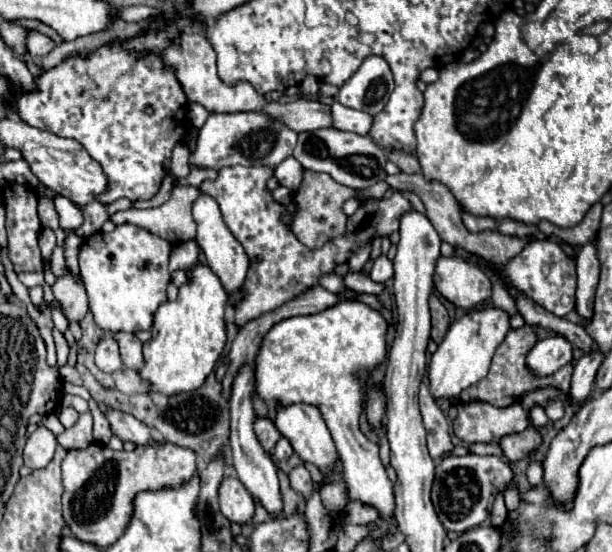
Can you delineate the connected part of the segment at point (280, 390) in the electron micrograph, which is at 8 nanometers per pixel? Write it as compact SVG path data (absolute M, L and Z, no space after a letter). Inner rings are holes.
M341 301L341 303L337 303L337 305L333 305L333 307L329 307L329 309L325 309L325 311L321 311L321 313L315 313L315 315L305 315L305 317L289 317L289 319L285 319L285 321L279 321L279 323L277 323L277 325L273 325L273 329L269 329L269 333L267 333L267 335L265 335L265 337L263 337L263 341L261 341L261 347L259 347L259 355L257 355L257 357L255 357L255 393L257 393L257 395L259 395L259 399L263 399L263 401L273 401L273 403L275 403L275 405L277 405L277 407L289 407L289 405L293 405L293 403L307 403L307 405L315 405L315 407L317 407L317 409L319 409L319 413L321 413L321 417L323 417L323 421L325 421L325 425L327 425L327 429L329 429L329 433L331 433L331 437L333 437L333 441L335 441L335 447L337 447L337 451L339 451L339 459L341 459L341 461L343 461L343 479L345 479L345 483L347 483L347 487L349 487L349 497L357 497L357 499L359 499L359 501L363 501L363 503L367 503L367 505L371 505L371 507L375 507L375 509L377 509L377 511L379 511L379 517L383 517L383 519L391 519L391 521L393 521L393 509L395 509L395 501L393 501L393 485L391 485L391 481L389 481L389 477L387 477L387 473L385 473L385 467L383 467L383 463L381 463L381 459L379 459L379 445L377 445L377 443L371 443L371 441L369 441L369 439L368 439L368 438L367 438L367 437L366 437L366 436L365 436L365 435L363 435L363 433L361 433L361 429L359 429L359 417L361 417L361 411L365 411L365 401L364 401L364 402L363 402L363 405L361 405L361 381L357 381L357 373L369 373L369 375L371 375L371 377L370 377L370 383L373 383L373 384L377 384L377 385L382 385L382 383L383 383L383 380L384 380L384 376L385 376L385 372L386 372L386 367L387 367L387 362L388 362L388 354L389 354L389 351L390 351L390 348L391 348L391 345L392 345L392 343L393 343L393 341L394 341L394 338L395 338L395 335L396 335L396 330L395 330L395 327L394 327L394 326L392 326L392 325L390 325L390 326L389 326L389 327L388 327L388 330L387 330L387 321L385 321L385 319L383 319L383 317L381 317L381 315L379 315L379 313L377 313L377 311L373 311L373 309L371 309L371 307L367 307L367 305L363 305L363 303L361 303L361 301ZM385 333L387 333L387 335L386 335L386 344L387 344L387 356L386 356L386 359L385 359ZM383 359L385 359L385 361L384 361L384 362L383 362L383 363L382 363L382 364L381 364L381 365L380 365L380 366L378 366L378 367L377 367L377 365L379 365L379 363L381 363L381 361L383 361Z

